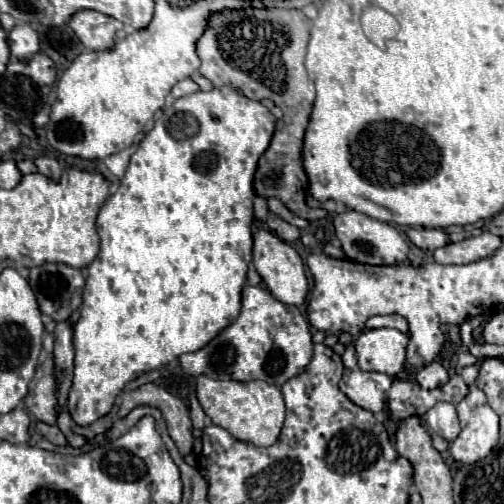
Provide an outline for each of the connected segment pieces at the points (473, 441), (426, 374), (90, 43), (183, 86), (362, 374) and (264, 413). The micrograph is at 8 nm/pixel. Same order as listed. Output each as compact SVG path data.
M481 361L475 363L473 367L465 367L465 369L461 371L461 377L463 377L463 381L467 383L469 393L467 393L467 397L457 405L457 413L459 413L459 421L461 421L461 433L459 433L459 437L457 437L457 439L451 443L451 447L449 447L453 459L459 461L459 463L477 463L477 461L485 459L485 457L491 453L491 449L497 445L497 441L499 441L499 417L497 417L497 413L487 405L485 393L475 385L475 379L477 379L477 373L479 373L479 365L481 365Z
M437 361L429 363L427 367L423 367L417 375L415 375L417 383L423 387L423 389L435 389L435 387L441 387L449 381L449 375L445 371L445 367Z
M79 11L71 17L69 27L89 51L109 51L115 45L115 33L123 23L97 11Z
M183 79L171 89L171 95L177 99L177 97L183 97L183 95L189 95L189 93L195 93L195 91L199 91L197 83L193 79Z
M345 369L339 383L341 391L359 407L379 413L385 407L385 395L393 379L385 373L367 373L361 369Z
M207 375L197 377L197 399L205 415L219 427L227 429L235 439L253 443L257 447L269 447L277 441L283 419L285 401L281 391L267 381L219 381Z

